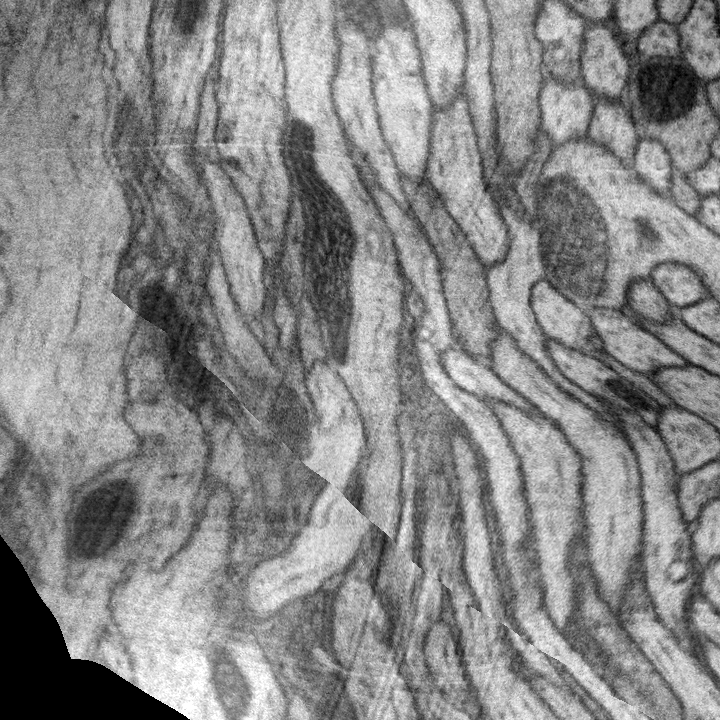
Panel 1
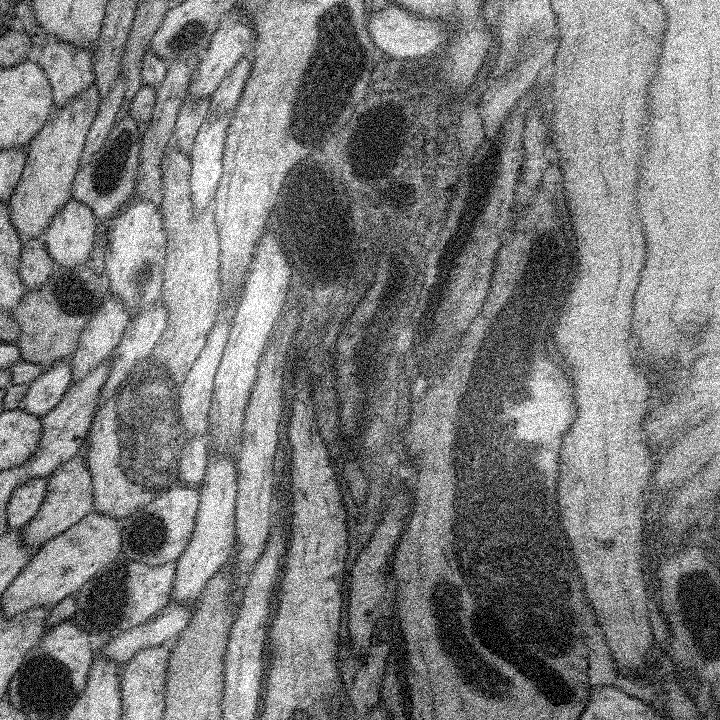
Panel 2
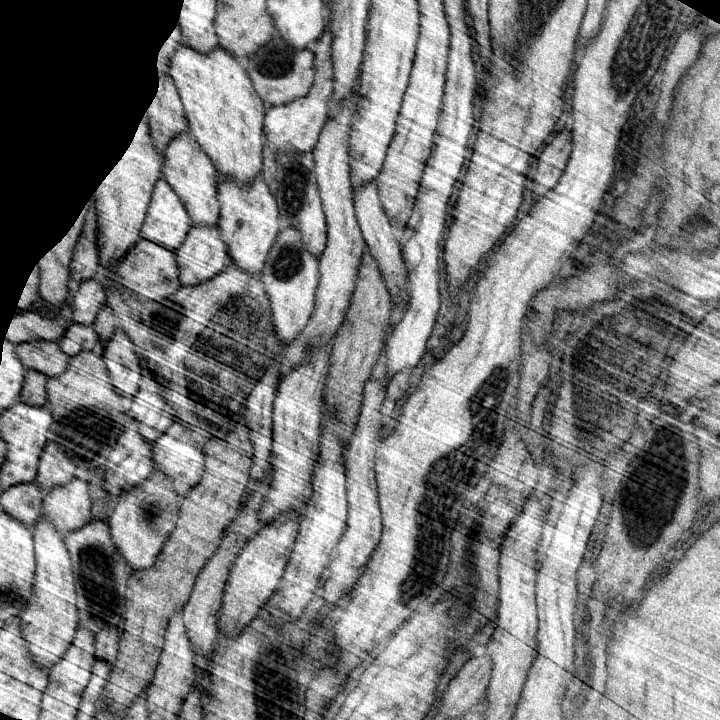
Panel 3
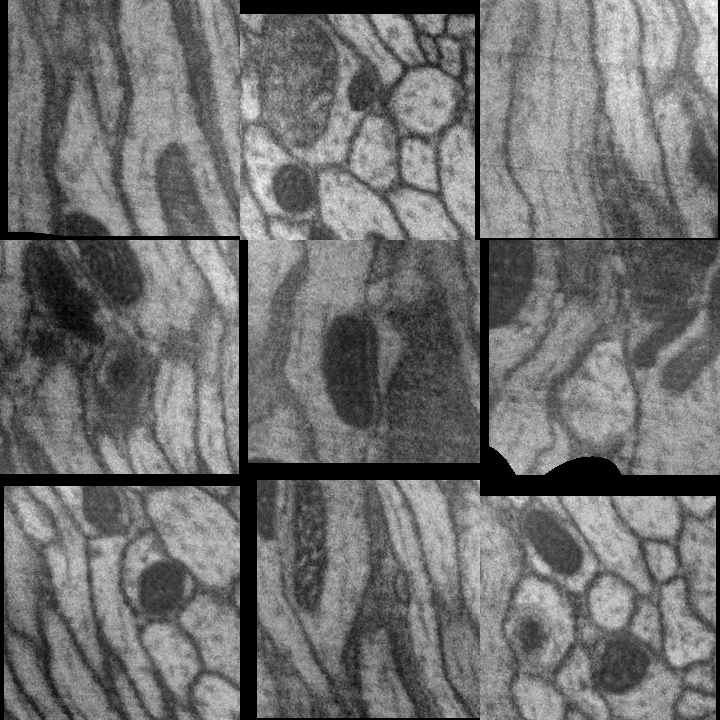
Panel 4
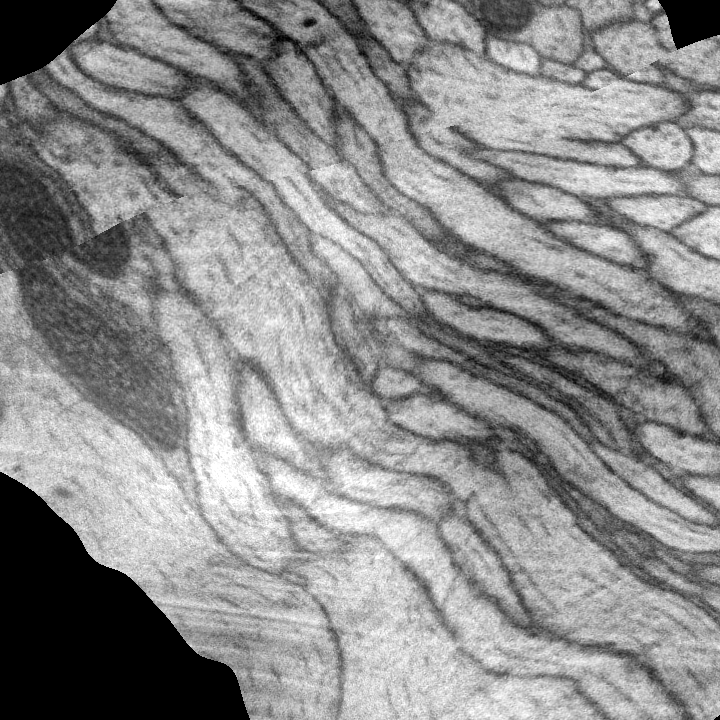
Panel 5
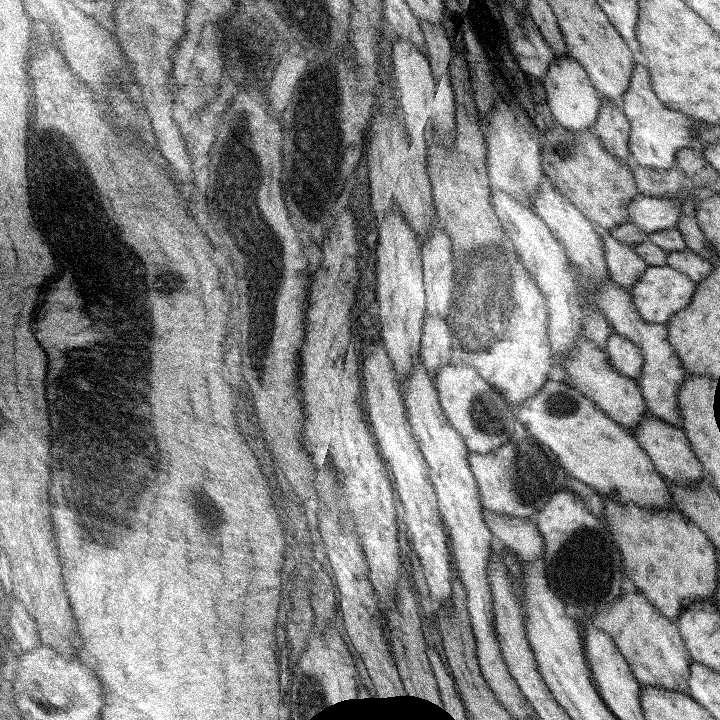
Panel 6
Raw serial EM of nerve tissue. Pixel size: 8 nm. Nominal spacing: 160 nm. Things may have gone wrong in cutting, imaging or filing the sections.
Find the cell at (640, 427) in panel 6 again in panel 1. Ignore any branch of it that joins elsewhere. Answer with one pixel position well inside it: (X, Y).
(703, 353)

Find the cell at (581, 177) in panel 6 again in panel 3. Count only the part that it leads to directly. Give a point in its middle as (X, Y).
(87, 415)

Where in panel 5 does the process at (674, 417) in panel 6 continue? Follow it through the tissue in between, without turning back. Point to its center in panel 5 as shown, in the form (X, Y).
(443, 19)

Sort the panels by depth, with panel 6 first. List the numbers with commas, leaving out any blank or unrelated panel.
6, 2, 4, 3, 1, 5

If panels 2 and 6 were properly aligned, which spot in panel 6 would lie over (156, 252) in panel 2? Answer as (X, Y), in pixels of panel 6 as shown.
(481, 107)

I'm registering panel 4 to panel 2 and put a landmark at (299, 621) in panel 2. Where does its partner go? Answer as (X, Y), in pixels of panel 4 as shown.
(173, 47)

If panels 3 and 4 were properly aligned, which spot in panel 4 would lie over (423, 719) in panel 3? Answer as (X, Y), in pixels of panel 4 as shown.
(676, 60)

